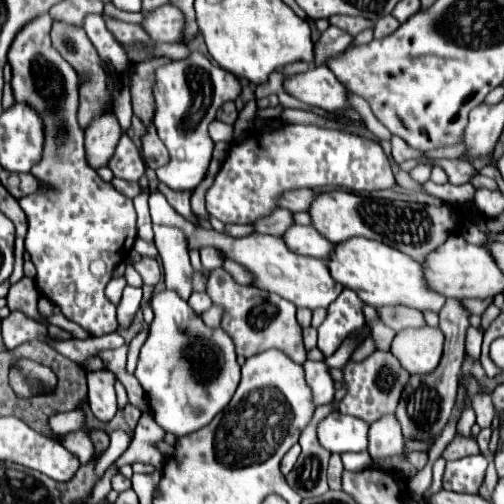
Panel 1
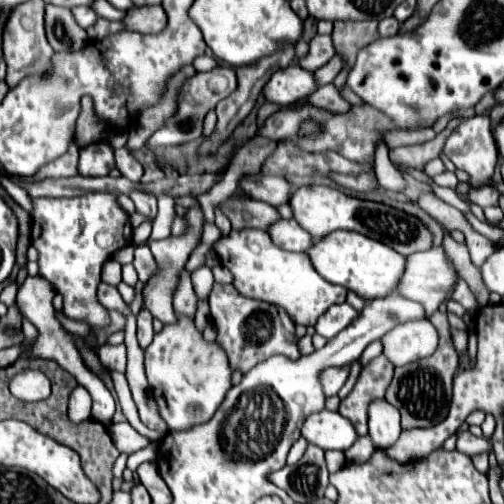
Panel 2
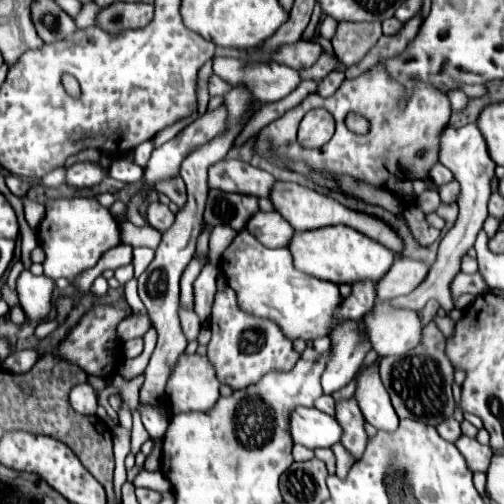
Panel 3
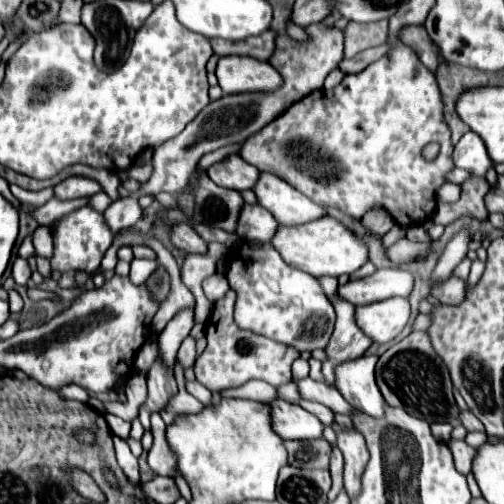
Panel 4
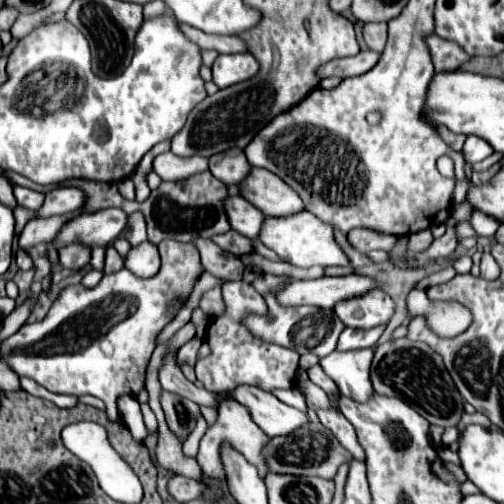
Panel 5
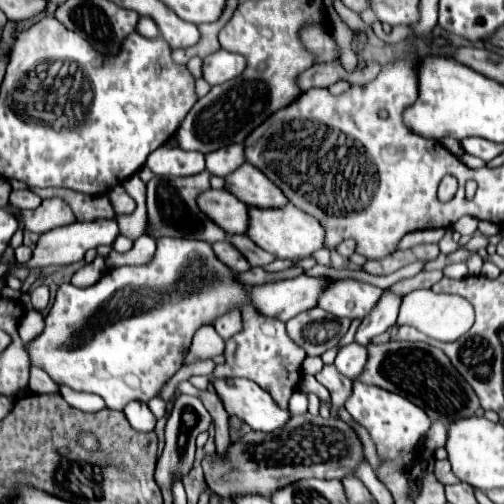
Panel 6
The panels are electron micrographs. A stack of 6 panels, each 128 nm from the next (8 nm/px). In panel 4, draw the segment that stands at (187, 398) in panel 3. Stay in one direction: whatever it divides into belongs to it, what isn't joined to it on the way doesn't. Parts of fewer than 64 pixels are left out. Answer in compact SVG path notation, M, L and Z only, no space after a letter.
M186 382L186 390L194 396L194 398L198 398L204 406L208 406L210 404L210 400L212 400L212 392L206 388L206 386L202 386L200 382Z

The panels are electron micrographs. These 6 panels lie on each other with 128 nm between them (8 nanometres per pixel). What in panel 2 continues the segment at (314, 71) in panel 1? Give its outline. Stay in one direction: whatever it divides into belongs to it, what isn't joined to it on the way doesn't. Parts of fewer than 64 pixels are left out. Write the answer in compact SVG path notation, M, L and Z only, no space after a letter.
M290 64L288 68L276 70L262 90L262 94L268 102L280 104L280 106L292 104L314 92L316 92L314 74L300 68L298 64Z

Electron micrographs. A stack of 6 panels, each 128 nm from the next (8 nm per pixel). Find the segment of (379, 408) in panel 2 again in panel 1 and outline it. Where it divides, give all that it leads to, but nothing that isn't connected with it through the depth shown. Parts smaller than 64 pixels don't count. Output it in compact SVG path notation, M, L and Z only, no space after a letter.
M382 416L374 424L370 424L368 432L368 452L372 458L380 456L396 456L404 450L404 436L400 432L400 424L396 416Z

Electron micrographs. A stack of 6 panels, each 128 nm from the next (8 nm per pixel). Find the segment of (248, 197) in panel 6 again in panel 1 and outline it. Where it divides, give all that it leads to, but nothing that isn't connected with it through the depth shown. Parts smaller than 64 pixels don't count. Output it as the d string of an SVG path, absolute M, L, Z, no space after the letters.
M330 190L330 192L318 192L316 200L312 200L312 208L308 210L310 218L312 218L312 226L332 244L344 242L348 238L354 236L364 236L370 240L378 240L384 242L404 254L408 254L410 258L414 258L416 262L424 262L424 258L436 250L440 244L446 242L446 238L456 232L456 222L450 218L450 212L454 208L450 208L448 204L440 204L440 206L422 206L422 204L414 204L414 202L400 202L400 200L380 200L380 198L362 198L356 196L352 192L344 192L344 190Z

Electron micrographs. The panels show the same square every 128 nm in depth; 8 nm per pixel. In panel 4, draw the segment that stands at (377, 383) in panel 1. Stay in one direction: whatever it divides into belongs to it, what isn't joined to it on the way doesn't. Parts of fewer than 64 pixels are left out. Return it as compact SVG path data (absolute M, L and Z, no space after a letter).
M332 424L332 428L338 434L336 446L344 454L344 490L352 500L352 496L360 492L360 476L364 472L364 464L368 462L368 448L358 430L344 430L338 424Z

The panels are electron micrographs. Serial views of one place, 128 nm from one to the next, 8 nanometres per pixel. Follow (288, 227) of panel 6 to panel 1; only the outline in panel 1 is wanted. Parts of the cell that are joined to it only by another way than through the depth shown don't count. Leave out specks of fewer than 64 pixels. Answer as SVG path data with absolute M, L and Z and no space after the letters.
M362 236L354 240L344 240L344 244L336 244L336 252L332 252L332 260L328 260L326 264L336 282L340 282L344 288L354 290L364 304L374 308L404 304L418 310L440 312L446 302L444 296L426 288L422 266L418 262L398 252L396 248L390 248L376 240L368 240Z

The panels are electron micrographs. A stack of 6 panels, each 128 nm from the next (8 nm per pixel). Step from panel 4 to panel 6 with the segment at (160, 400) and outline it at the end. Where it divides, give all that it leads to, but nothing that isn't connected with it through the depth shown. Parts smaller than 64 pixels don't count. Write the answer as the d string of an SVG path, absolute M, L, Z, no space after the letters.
M180 396L168 416L168 424L166 424L166 446L164 446L164 452L158 460L158 466L156 466L156 482L160 488L166 488L166 490L172 490L172 484L174 484L174 478L182 478L186 476L190 470L192 470L192 464L194 464L194 440L200 432L206 432L208 426L210 426L212 418L208 414L208 410L204 408L204 404L196 398L196 396Z

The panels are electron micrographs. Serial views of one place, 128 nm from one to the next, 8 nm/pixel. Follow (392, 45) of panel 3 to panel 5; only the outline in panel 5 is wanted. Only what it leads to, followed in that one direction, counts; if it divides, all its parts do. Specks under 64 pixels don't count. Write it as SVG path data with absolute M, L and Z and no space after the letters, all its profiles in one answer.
M364 50L358 52L356 56L350 58L336 58L330 60L328 64L320 66L320 80L322 78L330 78L330 76L338 76L338 78L350 78L350 76L360 76L366 74L368 70L372 70L378 62L378 54L374 50Z

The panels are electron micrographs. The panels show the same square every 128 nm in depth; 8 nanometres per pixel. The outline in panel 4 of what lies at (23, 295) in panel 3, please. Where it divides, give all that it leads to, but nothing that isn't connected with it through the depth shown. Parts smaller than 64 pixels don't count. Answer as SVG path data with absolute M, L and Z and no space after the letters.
M16 258L14 264L12 264L12 276L16 280L16 284L20 286L26 286L26 282L30 280L30 266L28 266L28 260L24 258Z

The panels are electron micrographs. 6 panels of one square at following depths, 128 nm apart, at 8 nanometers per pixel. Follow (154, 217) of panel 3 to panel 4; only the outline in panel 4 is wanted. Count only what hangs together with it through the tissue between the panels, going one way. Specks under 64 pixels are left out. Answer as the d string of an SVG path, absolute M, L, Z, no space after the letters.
M178 224L170 230L170 240L176 248L186 250L190 254L204 254L208 252L206 240L202 240L188 224Z

